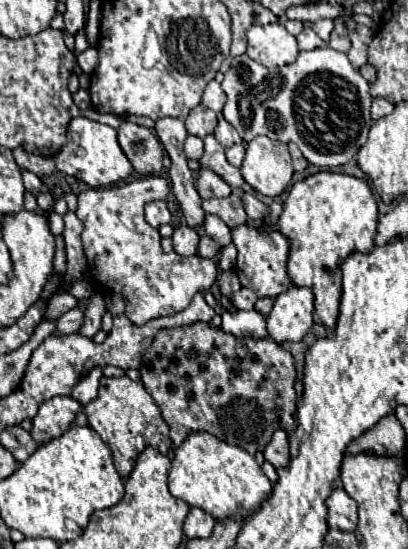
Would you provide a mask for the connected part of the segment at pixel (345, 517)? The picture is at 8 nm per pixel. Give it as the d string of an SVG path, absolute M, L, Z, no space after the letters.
M335 488L333 494L327 498L327 524L339 530L355 530L357 528L357 504L343 492L343 488Z

